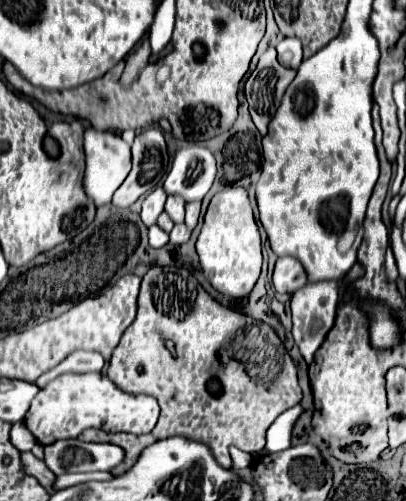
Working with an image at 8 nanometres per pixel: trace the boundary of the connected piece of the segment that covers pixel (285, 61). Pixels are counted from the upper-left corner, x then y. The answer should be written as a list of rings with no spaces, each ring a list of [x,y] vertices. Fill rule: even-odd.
[[[283,38],[277,44],[279,62],[287,68],[299,68],[301,64],[301,42],[297,38]]]

